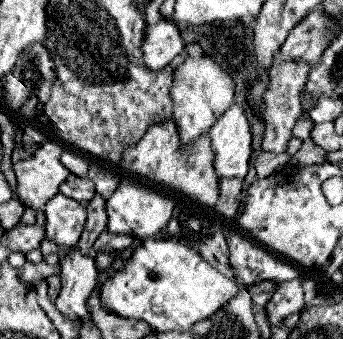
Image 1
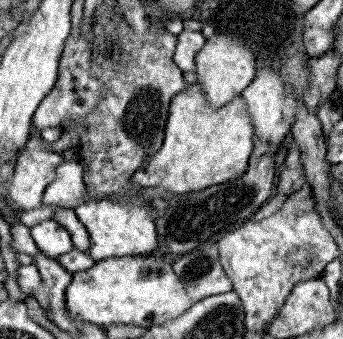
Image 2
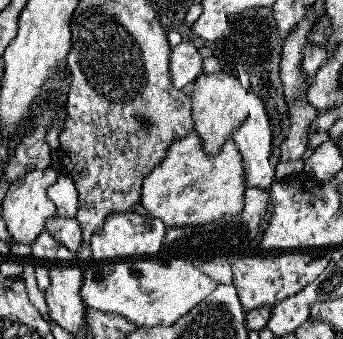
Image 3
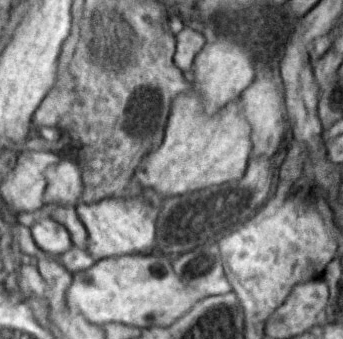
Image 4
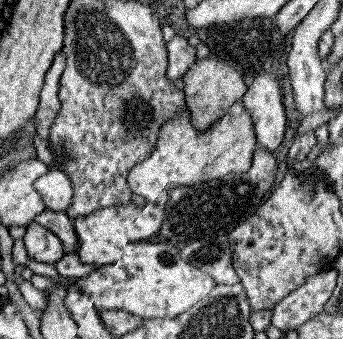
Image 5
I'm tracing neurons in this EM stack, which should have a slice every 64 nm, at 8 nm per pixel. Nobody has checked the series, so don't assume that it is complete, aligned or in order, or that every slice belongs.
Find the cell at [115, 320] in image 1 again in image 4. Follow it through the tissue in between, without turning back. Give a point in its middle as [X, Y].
[116, 333]

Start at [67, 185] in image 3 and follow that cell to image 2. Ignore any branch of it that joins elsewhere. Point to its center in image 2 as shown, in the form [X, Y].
[69, 191]

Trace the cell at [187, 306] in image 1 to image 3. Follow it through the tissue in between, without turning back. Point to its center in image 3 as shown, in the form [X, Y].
[146, 283]

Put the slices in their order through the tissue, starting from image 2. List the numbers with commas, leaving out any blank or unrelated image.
2, 4, 5, 3, 1

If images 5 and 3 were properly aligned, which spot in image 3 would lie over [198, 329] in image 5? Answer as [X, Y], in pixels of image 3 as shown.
[193, 335]

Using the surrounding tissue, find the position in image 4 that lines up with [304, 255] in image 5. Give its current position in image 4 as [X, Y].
[297, 266]

